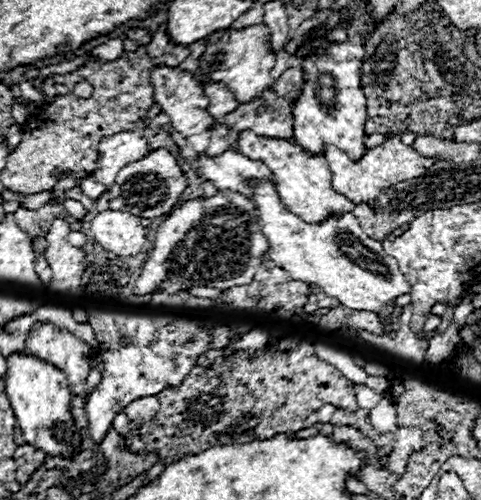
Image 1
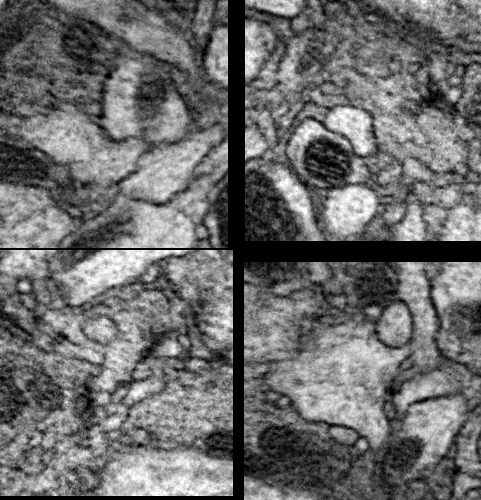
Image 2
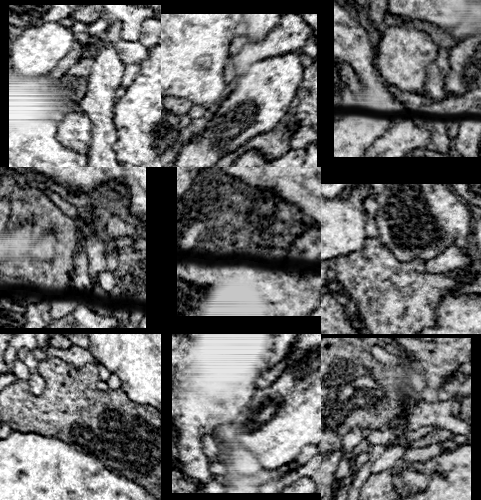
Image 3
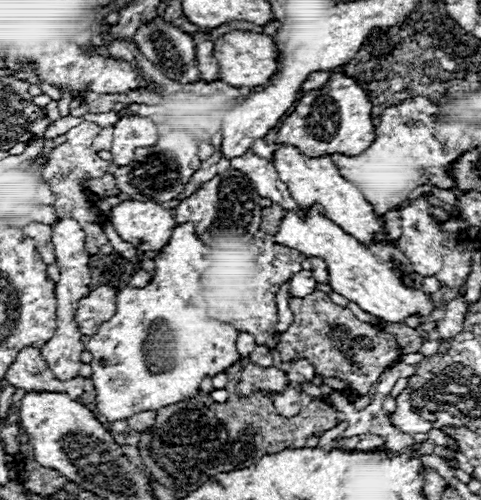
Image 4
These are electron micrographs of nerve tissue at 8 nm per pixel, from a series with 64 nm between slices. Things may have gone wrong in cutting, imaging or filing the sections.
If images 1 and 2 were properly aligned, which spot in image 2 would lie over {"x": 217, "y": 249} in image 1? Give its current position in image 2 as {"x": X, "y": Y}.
{"x": 262, "y": 221}

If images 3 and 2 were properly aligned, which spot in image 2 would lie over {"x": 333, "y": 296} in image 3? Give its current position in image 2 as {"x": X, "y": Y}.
{"x": 161, "y": 292}

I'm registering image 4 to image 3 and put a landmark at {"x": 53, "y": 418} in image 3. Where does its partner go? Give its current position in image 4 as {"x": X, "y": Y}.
{"x": 272, "y": 437}

